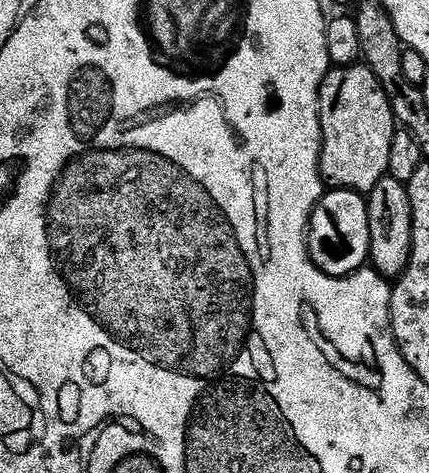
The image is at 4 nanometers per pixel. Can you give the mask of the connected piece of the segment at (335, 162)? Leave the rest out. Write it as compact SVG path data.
M355 63L327 69L318 88L318 122L322 132L318 172L323 182L366 195L378 180L387 176L396 122L384 87L380 87L367 65Z

